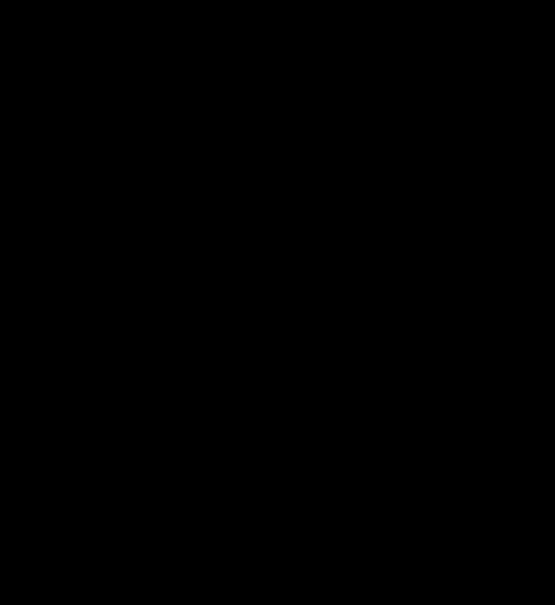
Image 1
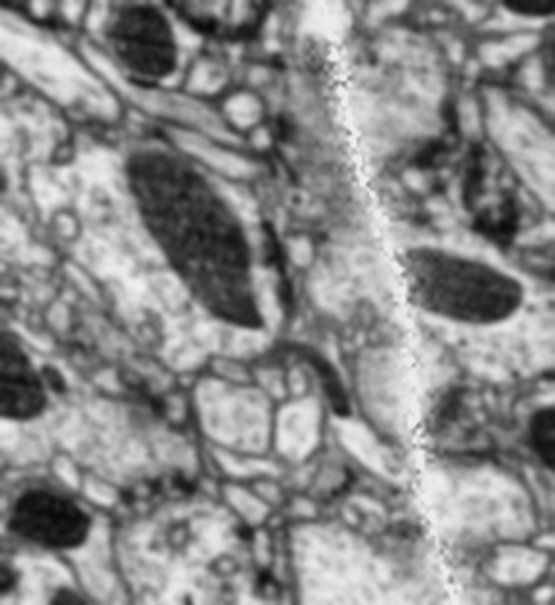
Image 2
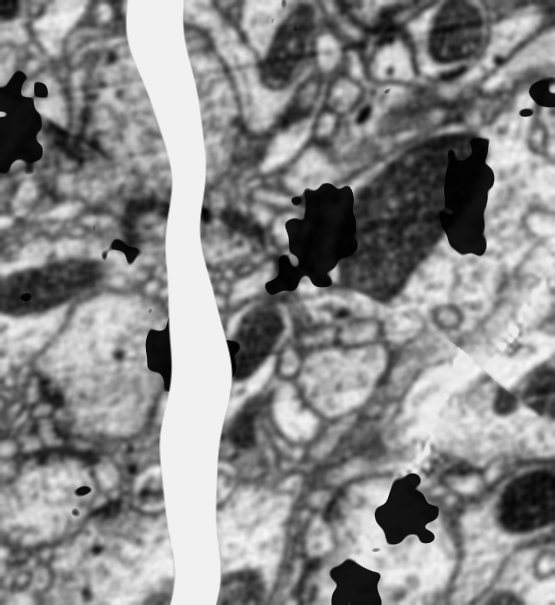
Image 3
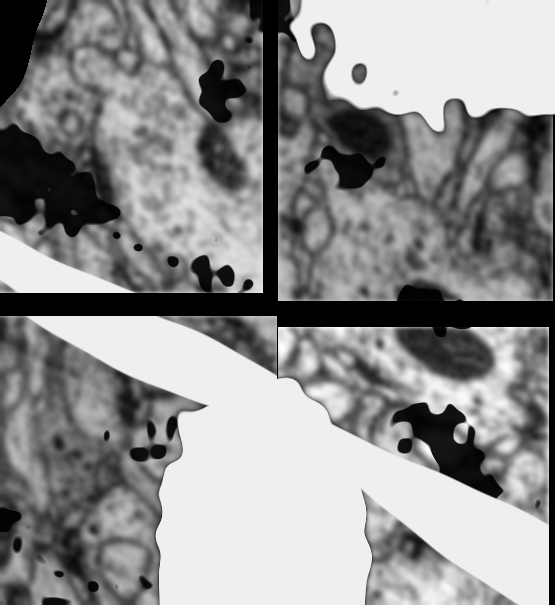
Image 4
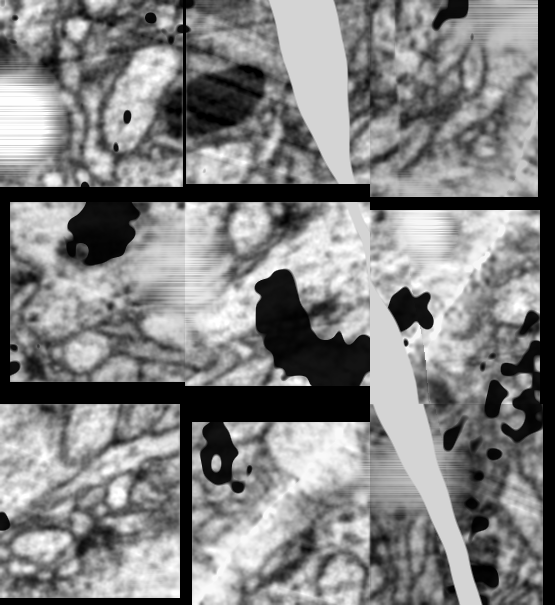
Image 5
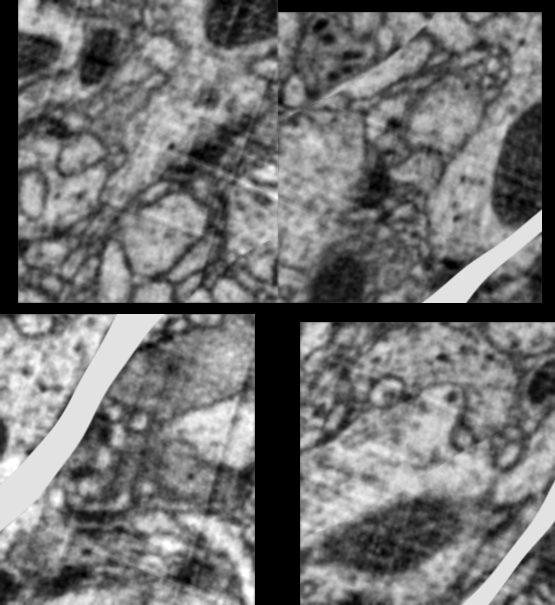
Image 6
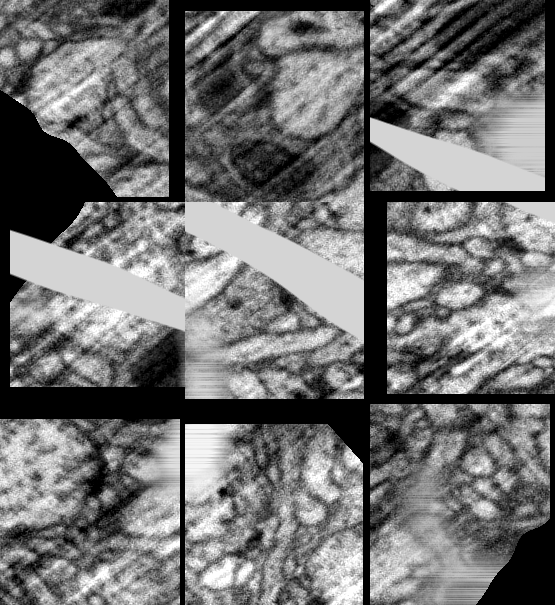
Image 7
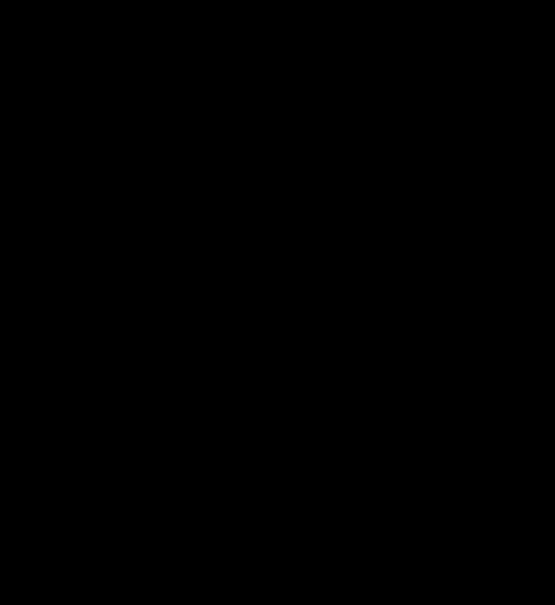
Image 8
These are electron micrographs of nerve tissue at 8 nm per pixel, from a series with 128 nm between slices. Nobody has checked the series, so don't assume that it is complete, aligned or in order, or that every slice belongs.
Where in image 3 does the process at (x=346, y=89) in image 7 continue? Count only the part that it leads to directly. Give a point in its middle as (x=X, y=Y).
(x=338, y=380)

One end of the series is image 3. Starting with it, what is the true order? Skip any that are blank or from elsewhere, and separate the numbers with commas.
3, 2, 6, 4, 5, 7

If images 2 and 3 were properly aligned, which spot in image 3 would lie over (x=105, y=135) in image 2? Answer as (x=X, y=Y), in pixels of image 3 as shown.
(x=487, y=124)

